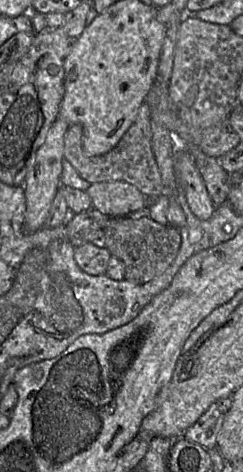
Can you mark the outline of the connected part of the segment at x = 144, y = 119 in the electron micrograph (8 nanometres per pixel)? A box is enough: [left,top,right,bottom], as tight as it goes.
[63,102,166,203]

